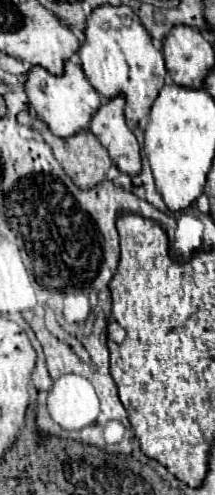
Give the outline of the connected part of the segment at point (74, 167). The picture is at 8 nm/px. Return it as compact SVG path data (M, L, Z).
M21 112L21 114L17 116L17 120L19 120L21 124L27 124L27 126L39 130L39 132L43 134L45 142L51 146L55 158L59 160L59 164L63 166L63 170L67 172L67 176L71 176L71 180L75 182L75 186L87 190L87 188L93 188L95 184L99 184L99 182L105 180L107 168L111 166L111 158L109 158L107 150L101 146L101 142L99 142L89 130L81 130L81 132L73 134L71 138L57 138L57 136L51 134L51 130L47 128L45 122L41 122L39 118L33 118L29 112Z

